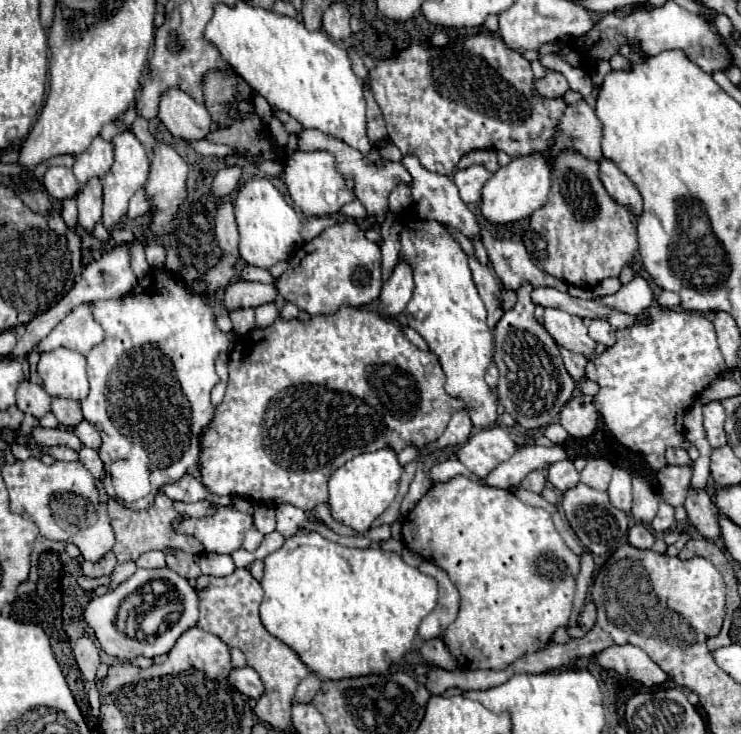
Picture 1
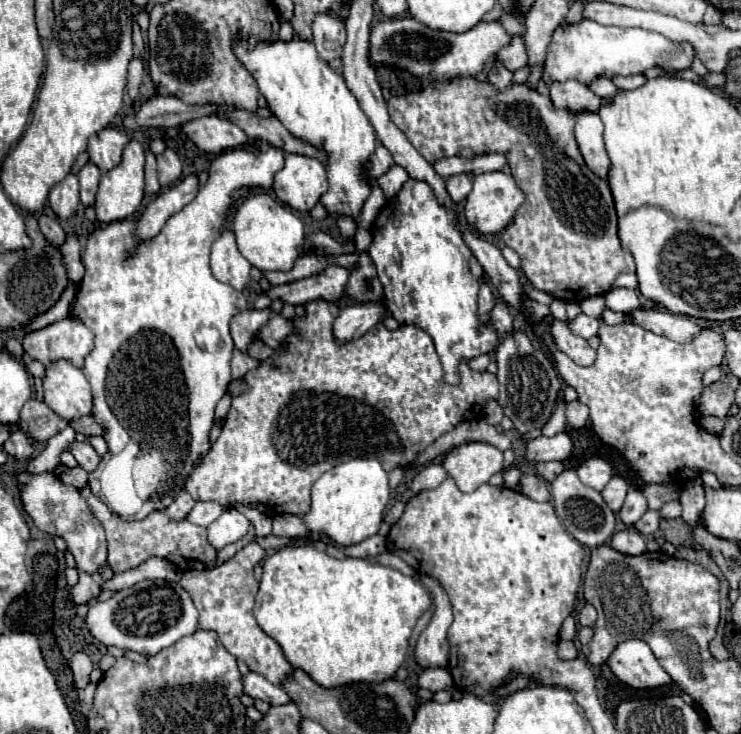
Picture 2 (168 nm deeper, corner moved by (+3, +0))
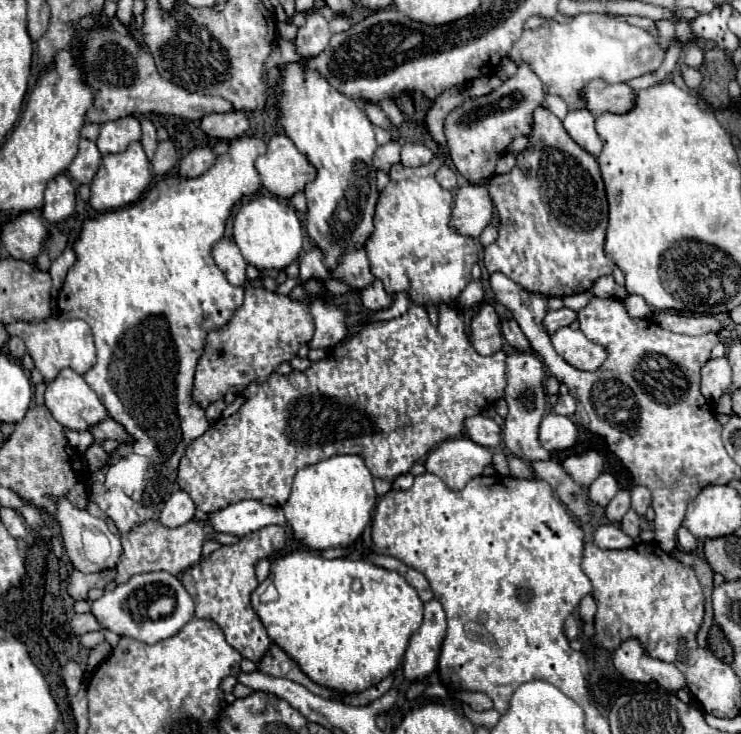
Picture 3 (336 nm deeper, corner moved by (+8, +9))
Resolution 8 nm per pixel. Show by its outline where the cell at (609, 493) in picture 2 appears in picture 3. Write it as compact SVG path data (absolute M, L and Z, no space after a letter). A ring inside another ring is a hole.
M605 472L589 486L589 498L593 504L599 504L605 508L611 502L611 498L617 494L617 490L619 490L617 480Z

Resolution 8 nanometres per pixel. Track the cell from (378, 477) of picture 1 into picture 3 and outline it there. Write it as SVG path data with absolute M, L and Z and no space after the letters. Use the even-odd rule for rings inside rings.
M333 456L295 474L293 490L283 512L295 540L311 550L329 550L351 546L371 522L375 504L377 496L373 490L373 478L363 458Z

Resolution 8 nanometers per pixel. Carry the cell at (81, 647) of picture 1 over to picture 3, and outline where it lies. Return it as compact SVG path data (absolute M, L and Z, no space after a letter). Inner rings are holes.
M67 662L67 666L63 668L63 682L67 686L67 694L69 696L75 696L79 686L81 686L81 680L83 680L83 670L79 668L77 662Z

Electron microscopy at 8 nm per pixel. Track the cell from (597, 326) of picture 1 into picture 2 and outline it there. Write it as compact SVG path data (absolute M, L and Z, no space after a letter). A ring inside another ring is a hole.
M580 313L580 315L578 315L574 321L570 321L568 325L570 325L570 329L572 329L576 335L580 335L580 337L584 337L584 339L590 339L590 337L598 335L600 321L594 319L594 317L588 317L588 315L584 315L584 313Z

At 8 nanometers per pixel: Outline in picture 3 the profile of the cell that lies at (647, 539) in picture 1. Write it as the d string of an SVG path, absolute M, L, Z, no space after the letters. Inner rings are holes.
M605 524L595 530L595 544L603 550L623 550L633 546L633 538L623 534L623 530L617 524Z

